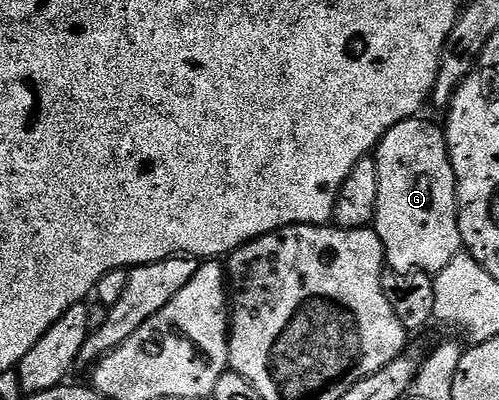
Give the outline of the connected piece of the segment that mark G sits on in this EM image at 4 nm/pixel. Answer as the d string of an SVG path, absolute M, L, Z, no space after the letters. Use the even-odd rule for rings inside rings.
M416 116L405 120L401 124L397 124L385 134L379 141L377 149L374 151L373 157L377 164L377 212L373 228L377 232L377 236L383 245L383 253L385 262L388 267L397 272L405 272L411 274L415 270L420 270L422 274L436 275L441 268L445 268L445 264L449 264L449 260L453 260L453 256L461 253L463 241L461 240L461 232L459 231L459 205L455 199L455 173L453 172L453 164L449 160L449 152L447 151L447 135L442 129L439 130L431 122L426 122L423 116Z

